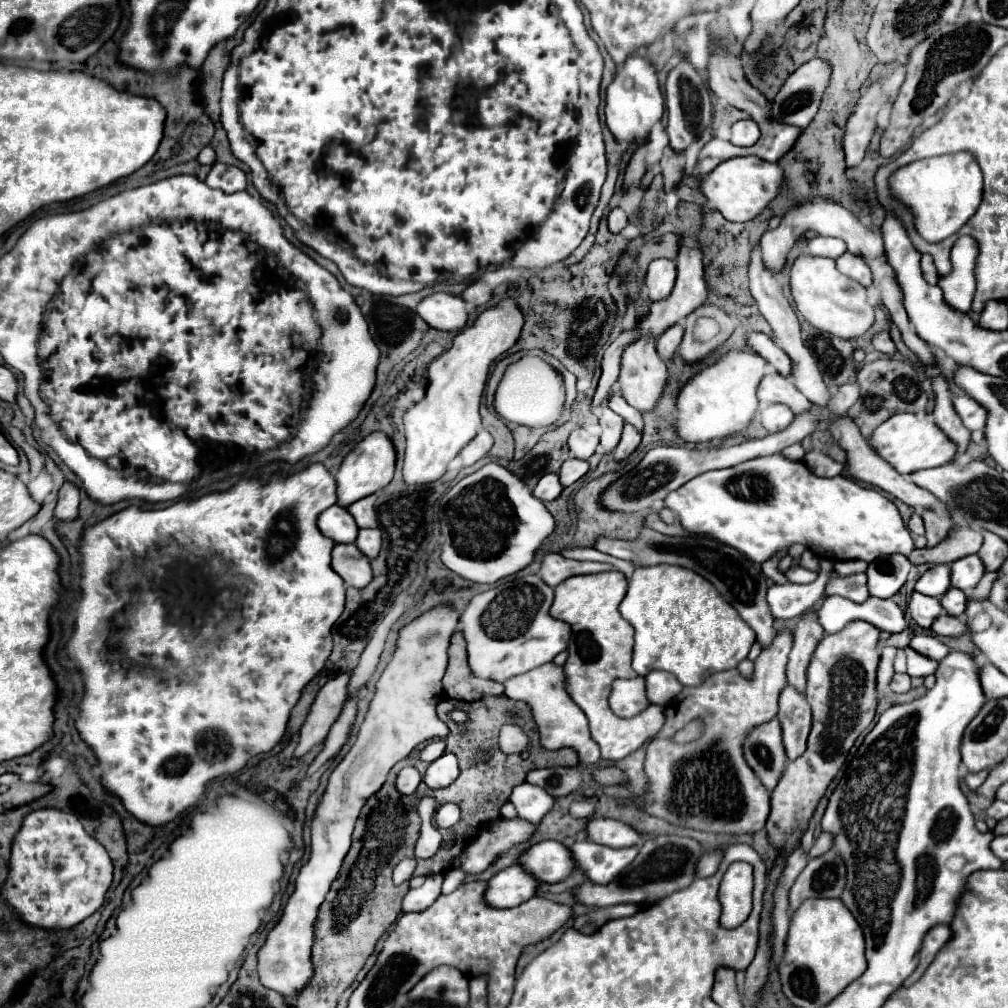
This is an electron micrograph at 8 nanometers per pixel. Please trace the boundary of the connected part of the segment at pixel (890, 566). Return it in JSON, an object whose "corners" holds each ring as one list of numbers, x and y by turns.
{"corners":[[882,556,870,562,868,574,868,588,870,594,876,598,892,598,906,582,912,564,906,556]]}

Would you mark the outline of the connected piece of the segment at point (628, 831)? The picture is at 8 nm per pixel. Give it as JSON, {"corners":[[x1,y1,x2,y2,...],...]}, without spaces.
{"corners":[[592,818,584,830,588,834,588,840,610,848,628,848,642,844,642,838,634,828,612,818]]}

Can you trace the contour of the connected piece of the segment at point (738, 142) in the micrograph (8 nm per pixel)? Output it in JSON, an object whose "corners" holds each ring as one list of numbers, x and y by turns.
{"corners":[[738,120,732,126,730,142,734,146,754,146,760,138,760,128,754,120]]}

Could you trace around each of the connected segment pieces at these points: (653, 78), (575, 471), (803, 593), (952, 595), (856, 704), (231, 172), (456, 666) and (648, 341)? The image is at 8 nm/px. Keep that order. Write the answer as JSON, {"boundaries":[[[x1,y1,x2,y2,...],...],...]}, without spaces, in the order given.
{"boundaries":[[[632,52,626,58,626,62,618,68,614,80,606,88,604,112,606,112,606,124,618,142,644,142,644,140,648,140,648,134,650,134,654,122,658,122,662,118,664,98,660,92,656,70,638,52]],[[566,460,560,468,560,482,564,486,570,486,570,484,578,482,586,472,588,472,586,460]],[[820,558,820,576,812,584,774,584,767,591,766,599,772,608,774,618,778,620,790,620,796,616,802,616,814,608,814,604,824,596,826,582,832,572,832,560]],[[950,588,950,592,946,592,946,596,940,598,944,610,950,614,950,616,960,616,964,610,966,610,966,594,958,588]],[[864,620,848,622,840,632,826,634,814,650,806,670,806,698,812,706,812,732,808,750,794,762,788,762,778,786,772,792,772,818,766,830,778,850,794,850,802,832,814,814,818,800,842,768,854,740,870,726,876,716,876,668,880,654,876,650,880,630]],[[214,164,208,178,206,178,206,184,210,188,216,188,216,190,222,190,226,194,234,194,234,192,242,192,246,190,246,174,240,170,240,168,234,168,234,166,228,166,228,164]],[[456,632,450,640,450,662,448,670,442,678,444,692,454,698,454,700,464,700,464,702,474,702,480,700,482,696,500,696,504,692,502,684,492,682,492,680,482,680,476,678,468,666,468,654,466,654,466,640,462,632]],[[652,334,640,336,638,340,634,340,632,344,624,348,622,364,620,364,620,378,616,382,616,388,630,406,638,408,640,412,648,412,650,408,654,408,654,404,658,404,658,396,662,396,666,378,668,378,668,370,666,370,664,360,656,352,656,338]]]}

